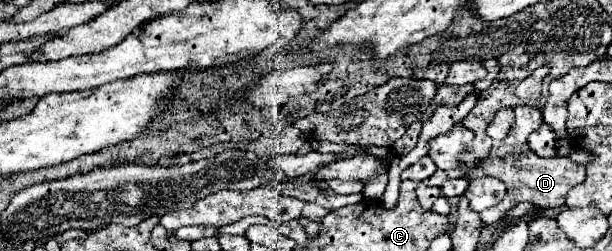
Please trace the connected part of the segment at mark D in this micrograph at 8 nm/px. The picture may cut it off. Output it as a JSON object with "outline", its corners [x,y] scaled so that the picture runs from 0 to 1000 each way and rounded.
{"outline":[[[843,426],[840,450],[843,450],[843,482],[833,514],[833,538],[827,554],[806,570],[801,602],[802,618],[797,622],[797,633],[788,641],[788,657],[781,657],[781,665],[758,665],[765,681],[765,697],[801,697],[801,705],[820,713],[830,737],[830,761],[827,761],[820,809],[784,849],[784,873],[794,896],[810,888],[840,809],[850,809],[850,801],[866,801],[873,817],[886,817],[886,825],[899,825],[899,833],[918,825],[922,793],[925,793],[925,769],[935,745],[954,729],[954,713],[958,713],[954,657],[938,649],[928,625],[886,633],[876,610],[869,610],[869,594],[863,594],[863,570],[859,570],[863,538],[873,514],[879,514],[879,498],[886,490],[882,434]]]}

